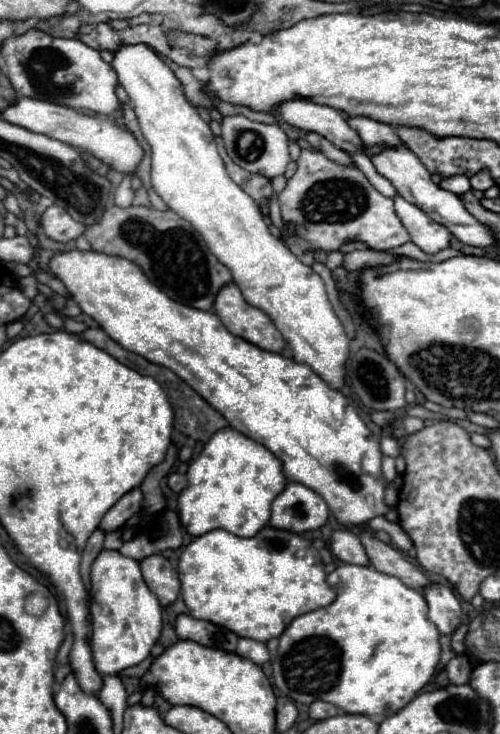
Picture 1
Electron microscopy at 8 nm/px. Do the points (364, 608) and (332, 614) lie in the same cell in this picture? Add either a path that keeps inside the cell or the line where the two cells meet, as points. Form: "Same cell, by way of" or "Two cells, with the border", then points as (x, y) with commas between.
Same cell, by way of (351, 620), (338, 617)

